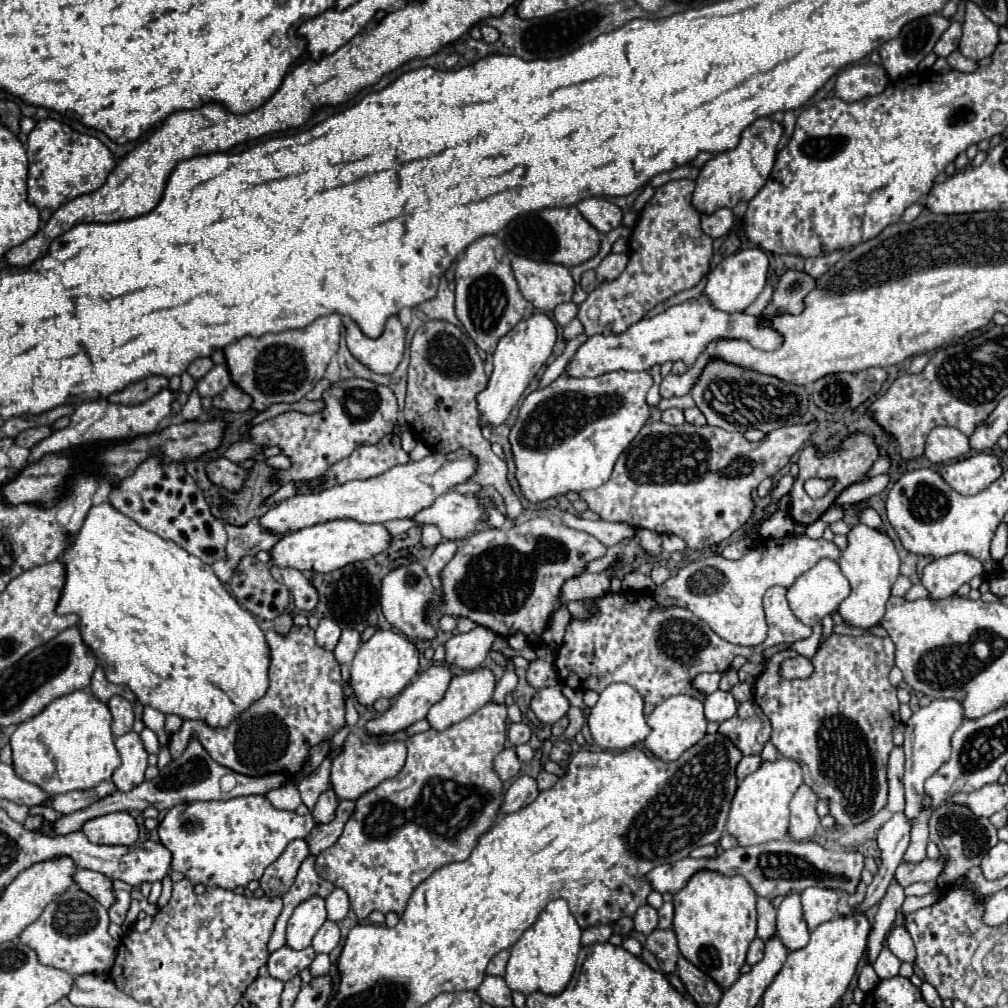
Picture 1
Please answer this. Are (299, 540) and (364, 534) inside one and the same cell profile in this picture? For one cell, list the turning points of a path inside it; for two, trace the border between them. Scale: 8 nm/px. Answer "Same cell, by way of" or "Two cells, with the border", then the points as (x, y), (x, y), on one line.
Same cell, by way of (307, 541), (346, 532)

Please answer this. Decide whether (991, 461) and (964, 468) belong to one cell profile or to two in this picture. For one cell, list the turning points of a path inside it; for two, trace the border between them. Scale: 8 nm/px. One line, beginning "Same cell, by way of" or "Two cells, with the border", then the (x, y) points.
Same cell, by way of (977, 461)

